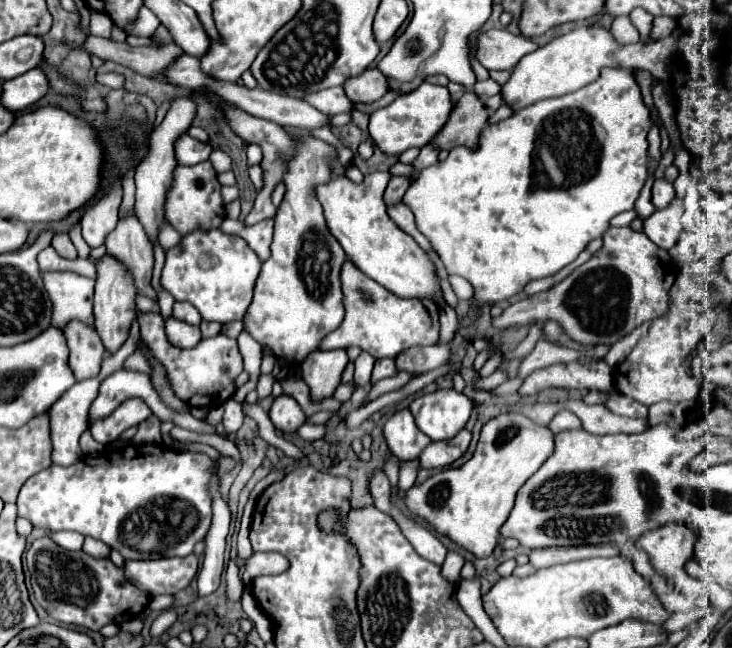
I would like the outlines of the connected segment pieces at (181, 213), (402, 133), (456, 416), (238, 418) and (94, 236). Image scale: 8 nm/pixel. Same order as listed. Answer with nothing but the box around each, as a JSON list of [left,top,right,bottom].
[[166,161,224,235],[370,83,452,155],[410,389,474,441],[223,399,244,423],[80,183,122,247]]

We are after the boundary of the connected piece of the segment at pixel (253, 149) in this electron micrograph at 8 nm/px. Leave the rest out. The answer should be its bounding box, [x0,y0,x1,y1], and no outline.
[246,144,263,167]

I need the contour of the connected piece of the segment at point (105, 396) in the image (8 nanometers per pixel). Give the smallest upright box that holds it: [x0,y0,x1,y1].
[88,369,214,433]

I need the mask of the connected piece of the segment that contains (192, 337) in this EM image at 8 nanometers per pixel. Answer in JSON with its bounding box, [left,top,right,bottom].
[165,316,202,349]

